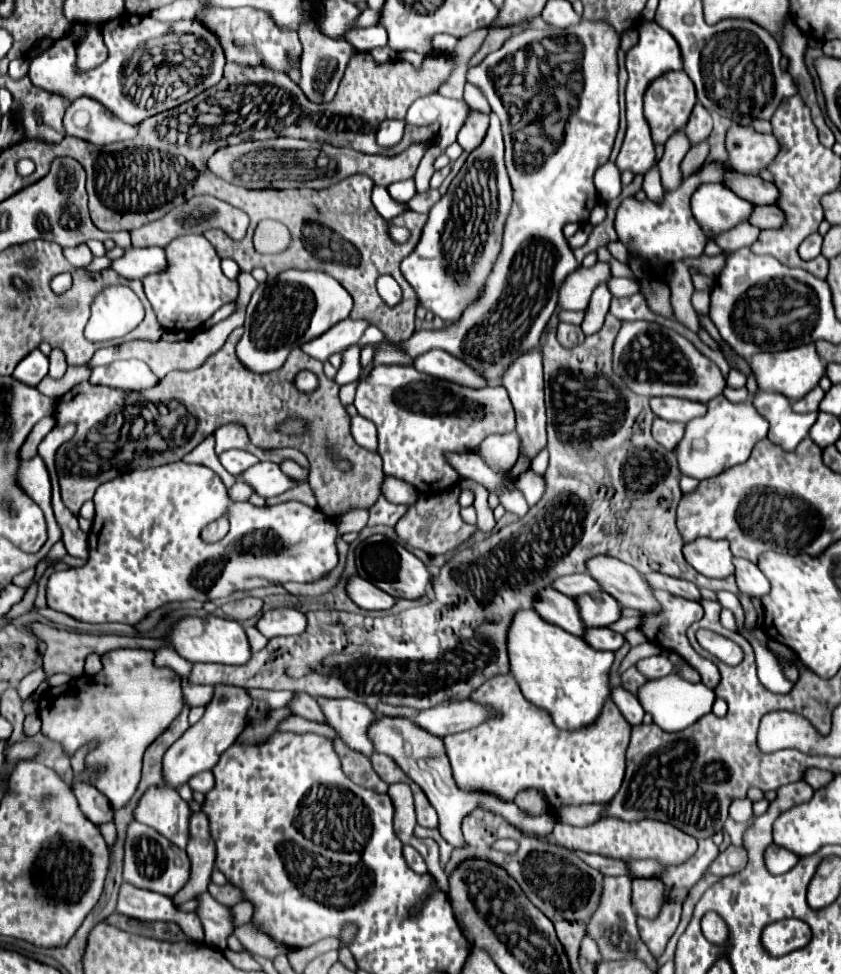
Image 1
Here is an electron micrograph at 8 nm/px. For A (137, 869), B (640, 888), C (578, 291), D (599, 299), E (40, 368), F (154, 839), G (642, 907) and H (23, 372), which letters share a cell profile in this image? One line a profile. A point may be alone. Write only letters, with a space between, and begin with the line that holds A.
A F
B G
C
D
E H

